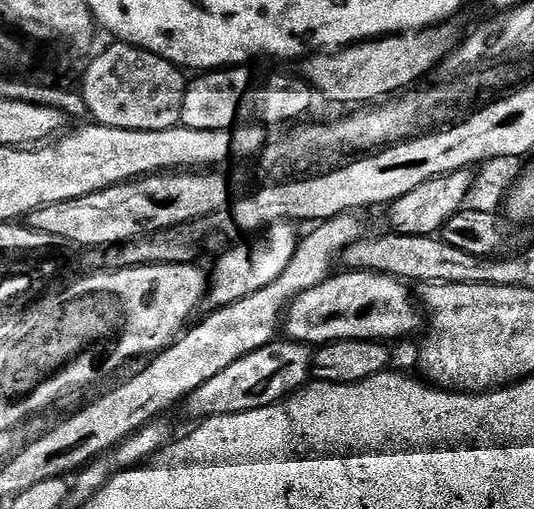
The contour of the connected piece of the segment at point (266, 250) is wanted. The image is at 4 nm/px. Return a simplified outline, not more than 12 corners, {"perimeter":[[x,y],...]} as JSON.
{"perimeter":[[299,227],[218,258],[211,307],[231,306],[268,288],[300,247]]}

